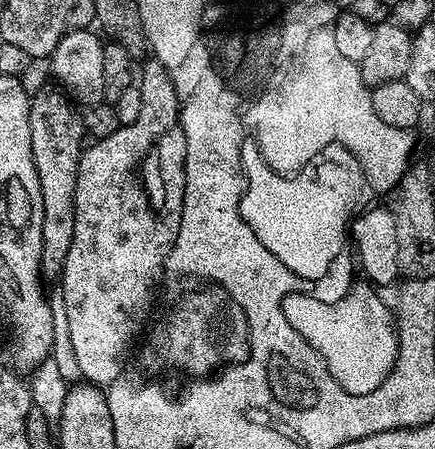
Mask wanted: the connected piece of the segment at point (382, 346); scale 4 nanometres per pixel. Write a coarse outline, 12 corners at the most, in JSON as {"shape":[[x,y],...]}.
{"shape":[[360,280],[330,308],[295,295],[288,320],[339,389],[372,393],[395,369],[391,307]]}

